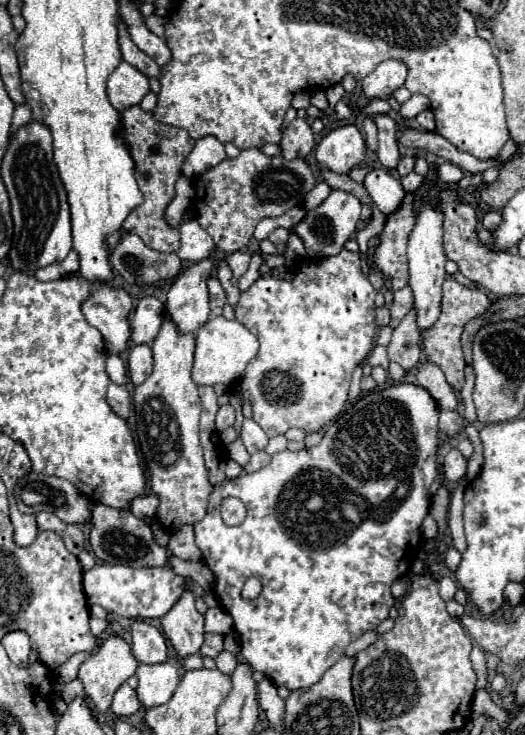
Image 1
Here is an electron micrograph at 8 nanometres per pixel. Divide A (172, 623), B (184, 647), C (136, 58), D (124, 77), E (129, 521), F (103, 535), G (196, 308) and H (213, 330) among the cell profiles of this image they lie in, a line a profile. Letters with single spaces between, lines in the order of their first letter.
A B
C
D
E F
G
H

